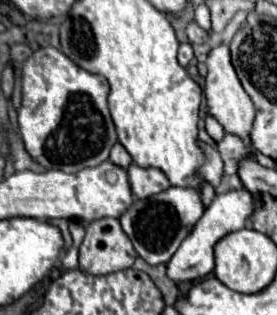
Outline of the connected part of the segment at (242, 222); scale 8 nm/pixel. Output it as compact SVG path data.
M244 188L240 190L230 190L226 194L216 196L210 206L204 210L202 218L196 222L194 230L188 234L188 238L182 242L182 246L176 250L176 254L166 262L166 276L174 282L188 282L188 280L200 280L204 276L208 276L214 270L214 244L234 232L240 230L248 224L248 216L250 212L254 212L254 208L258 208L260 202L246 192Z

